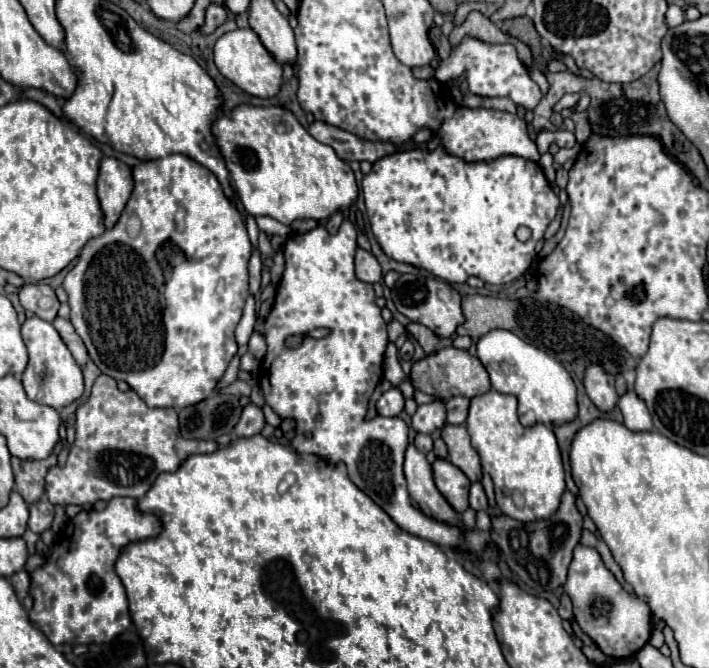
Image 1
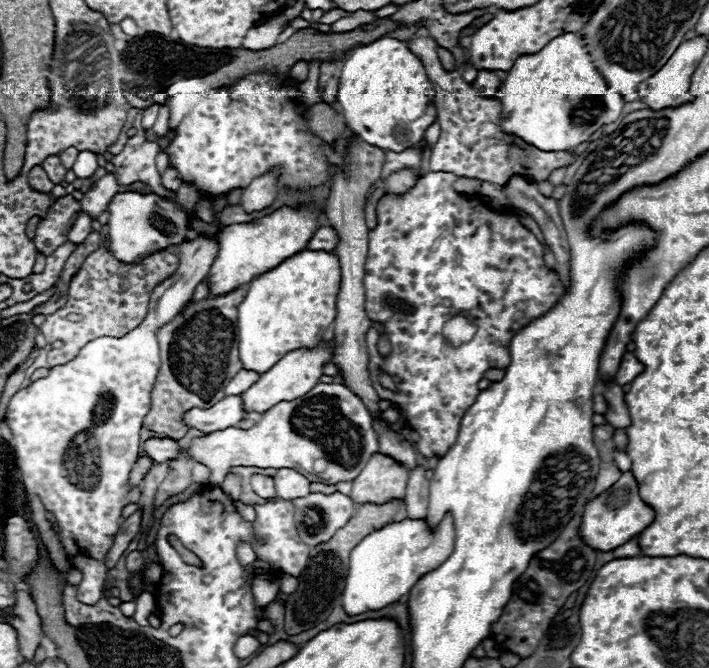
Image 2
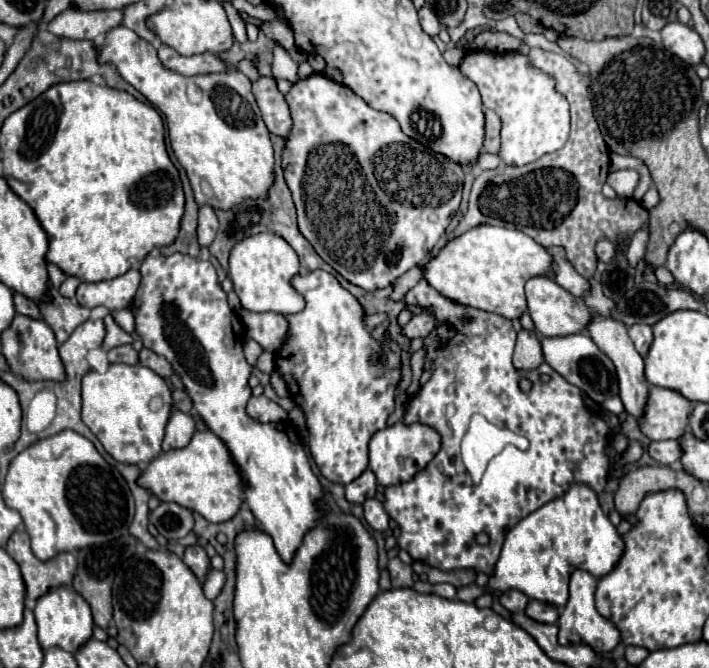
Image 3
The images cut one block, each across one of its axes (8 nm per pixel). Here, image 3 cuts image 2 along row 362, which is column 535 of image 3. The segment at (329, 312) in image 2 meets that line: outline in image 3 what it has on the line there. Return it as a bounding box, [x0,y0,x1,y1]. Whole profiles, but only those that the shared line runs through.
[424,226,552,318]

